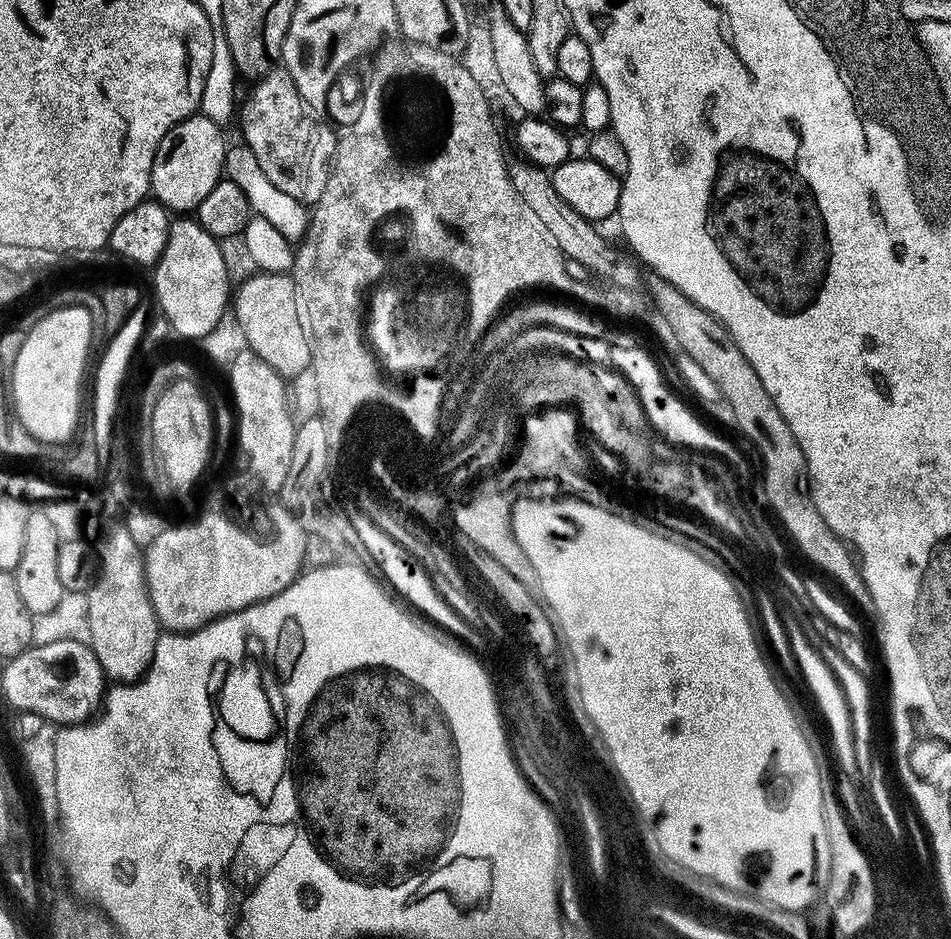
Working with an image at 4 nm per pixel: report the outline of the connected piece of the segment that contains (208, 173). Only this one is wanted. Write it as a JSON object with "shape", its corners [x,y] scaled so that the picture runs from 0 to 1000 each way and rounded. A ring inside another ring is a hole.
{"shape":[[[203,121],[187,130],[170,147],[162,164],[159,208],[181,228],[202,228],[237,186],[236,140],[213,121]]]}

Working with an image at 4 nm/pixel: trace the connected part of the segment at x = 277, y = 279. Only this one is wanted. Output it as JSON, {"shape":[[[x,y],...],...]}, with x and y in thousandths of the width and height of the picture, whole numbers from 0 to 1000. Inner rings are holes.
{"shape":[[[269,290],[249,304],[244,317],[244,335],[259,362],[260,372],[284,388],[295,401],[306,405],[327,391],[325,364],[313,340],[312,311],[304,291]]]}

